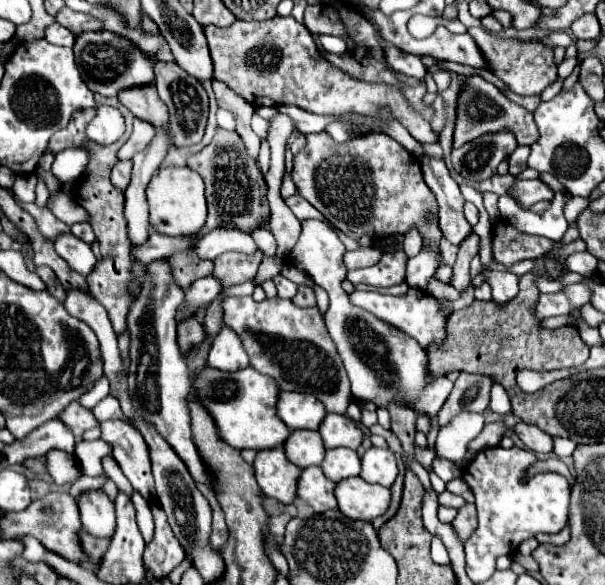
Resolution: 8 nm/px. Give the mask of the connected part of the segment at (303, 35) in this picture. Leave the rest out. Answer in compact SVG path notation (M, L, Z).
M274 16L264 22L236 20L226 28L204 26L204 34L214 60L214 80L230 86L248 104L294 104L312 114L374 114L378 106L386 104L418 142L438 144L438 134L408 106L400 88L370 84L340 72L320 56L312 34L292 16Z

